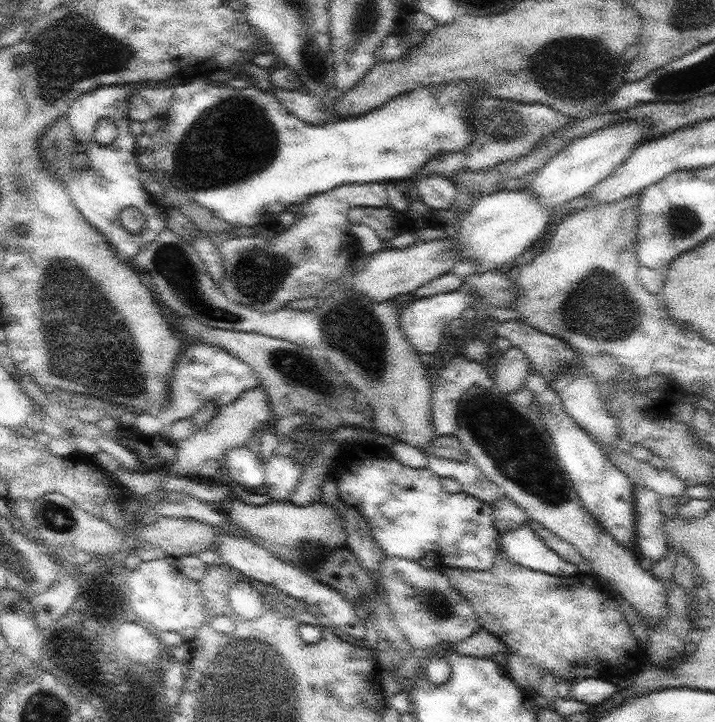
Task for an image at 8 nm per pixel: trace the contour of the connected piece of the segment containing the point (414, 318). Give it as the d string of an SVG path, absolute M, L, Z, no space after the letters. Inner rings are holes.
M464 284L460 290L454 292L443 292L442 294L428 298L420 298L412 302L408 308L400 309L400 330L406 334L408 342L416 350L418 356L433 354L441 346L440 340L446 337L447 329L452 320L458 319L467 308L472 308L476 304L477 298L472 289Z

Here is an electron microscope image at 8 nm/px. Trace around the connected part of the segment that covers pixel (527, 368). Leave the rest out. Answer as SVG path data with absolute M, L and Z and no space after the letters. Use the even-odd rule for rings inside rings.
M512 346L507 351L499 352L498 364L494 372L496 384L506 393L517 393L524 389L528 376L532 372L532 363L524 350Z

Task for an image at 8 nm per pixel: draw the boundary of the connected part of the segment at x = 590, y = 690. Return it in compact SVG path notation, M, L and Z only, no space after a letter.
M589 676L572 683L571 697L587 706L602 704L604 700L608 700L612 694L619 690L615 679L608 678L608 676Z

